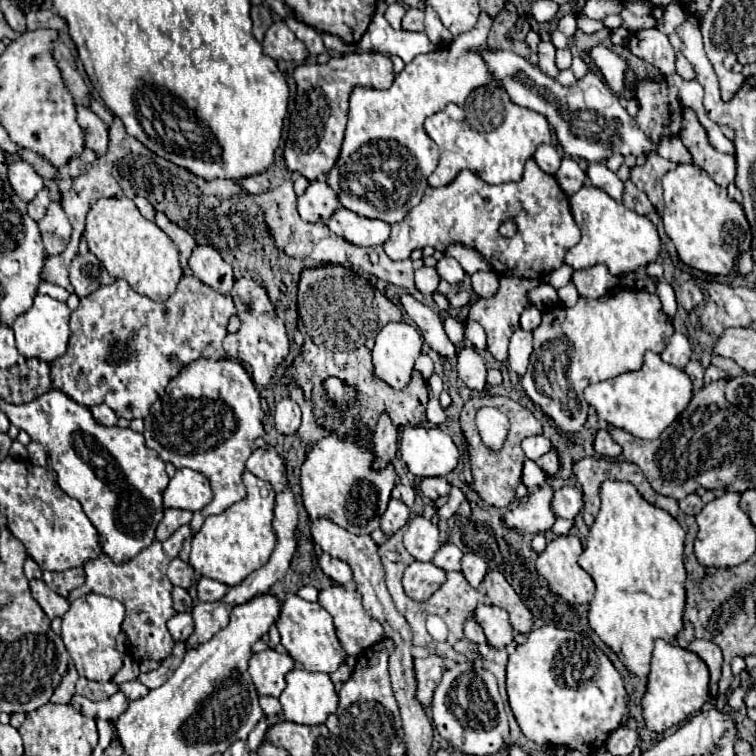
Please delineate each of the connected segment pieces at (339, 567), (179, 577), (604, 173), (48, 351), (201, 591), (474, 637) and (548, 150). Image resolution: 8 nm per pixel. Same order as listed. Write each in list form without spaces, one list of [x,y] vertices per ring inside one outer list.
[[[321,554],[319,566],[321,566],[321,570],[325,572],[325,576],[329,576],[329,578],[331,578],[333,582],[337,582],[337,584],[347,584],[347,582],[353,580],[351,568],[349,568],[345,562],[341,562],[341,560],[337,560],[337,558],[331,558],[329,554]]]
[[[181,558],[171,560],[169,570],[167,570],[167,576],[169,576],[169,580],[171,580],[173,586],[185,588],[185,590],[189,590],[189,588],[191,588],[193,584],[197,584],[197,580],[199,580],[197,572],[195,572],[187,562],[183,562]]]
[[[589,164],[587,176],[589,176],[589,180],[591,180],[593,186],[605,190],[611,198],[615,198],[617,202],[621,202],[623,184],[621,184],[621,180],[617,178],[617,174],[611,172],[605,164]]]
[[[37,294],[35,302],[33,302],[33,308],[29,312],[21,314],[13,324],[17,350],[25,358],[39,358],[43,362],[51,362],[51,360],[63,356],[67,346],[69,346],[69,338],[71,338],[69,314],[71,314],[71,310],[67,308],[65,302],[59,302],[59,300],[53,300],[49,296]]]
[[[201,578],[197,586],[197,596],[201,602],[217,602],[227,594],[229,586],[223,586],[223,582],[215,582],[213,578]]]
[[[467,618],[465,620],[465,636],[475,642],[475,644],[483,644],[485,642],[485,634],[483,634],[483,628],[475,622],[475,618]]]
[[[541,144],[541,146],[537,148],[537,152],[535,152],[533,158],[535,158],[537,166],[539,166],[543,172],[551,174],[551,176],[553,176],[553,174],[559,170],[559,166],[561,166],[561,158],[559,158],[555,146],[551,146],[551,144]]]

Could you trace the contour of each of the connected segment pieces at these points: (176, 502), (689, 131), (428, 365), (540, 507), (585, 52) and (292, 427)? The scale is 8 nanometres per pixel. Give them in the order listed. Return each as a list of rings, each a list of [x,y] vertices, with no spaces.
[[[181,468],[169,480],[169,486],[163,492],[165,508],[183,508],[183,510],[201,510],[213,500],[213,490],[207,478],[195,470]]]
[[[691,108],[683,110],[681,140],[691,152],[693,162],[703,168],[715,182],[719,182],[719,186],[727,188],[735,180],[735,158],[729,154],[721,154],[711,146],[707,134],[703,134],[703,126],[699,126],[697,114]]]
[[[421,354],[415,362],[415,370],[419,370],[425,376],[425,380],[429,380],[429,376],[433,374],[433,360],[427,354]]]
[[[543,484],[539,490],[519,500],[519,506],[505,514],[505,524],[523,532],[547,532],[557,520],[557,514],[551,506],[555,490],[549,484]]]
[[[577,30],[575,36],[571,36],[569,48],[575,48],[575,50],[581,54],[581,58],[583,58],[587,64],[591,64],[589,52],[591,52],[591,48],[595,48],[595,46],[599,46],[599,44],[611,48],[611,42],[609,42],[609,30],[603,30],[603,32],[591,34],[591,36],[587,36],[587,34],[583,34],[583,32]]]
[[[283,398],[275,408],[275,426],[281,434],[295,434],[301,424],[301,408],[293,398]]]

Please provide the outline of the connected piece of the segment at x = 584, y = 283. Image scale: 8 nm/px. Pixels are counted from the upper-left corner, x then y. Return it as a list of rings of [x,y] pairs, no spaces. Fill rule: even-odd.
[[[599,264],[587,270],[573,272],[573,284],[583,298],[601,298],[605,292],[613,290],[619,284],[619,278],[609,274],[607,266]]]

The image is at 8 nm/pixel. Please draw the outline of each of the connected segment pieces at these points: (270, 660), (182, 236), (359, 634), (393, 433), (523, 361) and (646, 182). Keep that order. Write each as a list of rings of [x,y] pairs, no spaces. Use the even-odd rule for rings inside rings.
[[[269,648],[251,656],[249,674],[259,694],[279,696],[285,690],[285,674],[293,670],[293,666],[295,662],[289,654],[279,654]]]
[[[157,212],[155,214],[155,224],[173,240],[173,244],[177,246],[177,250],[179,250],[179,254],[181,254],[181,268],[183,268],[183,274],[191,274],[191,270],[189,270],[189,266],[187,266],[187,262],[189,262],[189,256],[191,256],[191,250],[195,248],[195,240],[193,240],[193,236],[189,234],[189,232],[185,232],[185,230],[181,230],[179,226],[175,226],[173,222],[169,222],[169,218],[165,216],[165,214],[161,214],[161,212]]]
[[[329,586],[319,592],[319,604],[333,616],[337,638],[349,656],[359,656],[367,646],[375,646],[385,638],[383,626],[363,610],[357,590]]]
[[[387,414],[379,416],[375,434],[373,434],[373,452],[377,454],[373,468],[379,470],[383,468],[387,462],[391,462],[395,458],[395,450],[397,450],[397,426],[393,426],[391,418]]]
[[[515,330],[509,342],[509,366],[511,370],[515,370],[519,376],[523,376],[527,372],[529,366],[529,356],[533,350],[533,338],[529,330]]]
[[[651,152],[647,156],[647,162],[643,166],[635,166],[631,170],[631,182],[647,194],[651,204],[655,206],[657,214],[663,214],[663,190],[661,190],[661,178],[675,170],[675,162],[662,158],[657,152]]]

